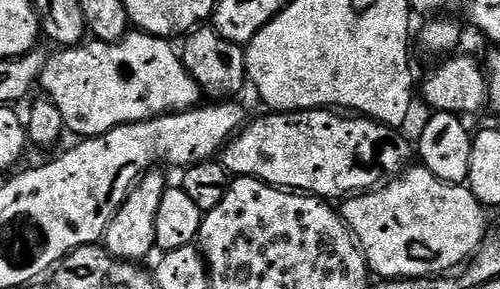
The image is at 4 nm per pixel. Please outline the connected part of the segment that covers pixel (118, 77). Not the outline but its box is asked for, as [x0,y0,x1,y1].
[39,32,201,139]

